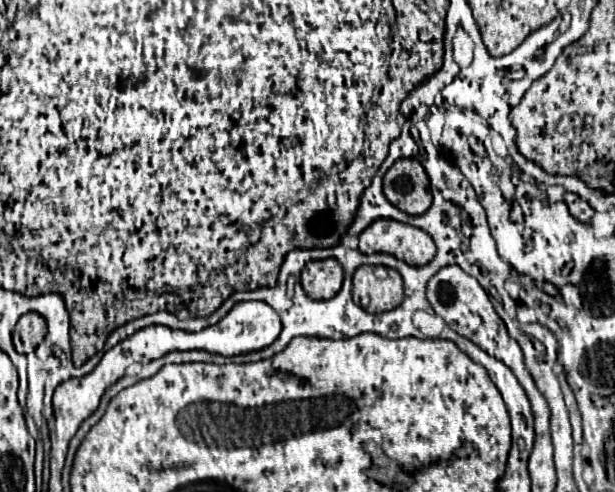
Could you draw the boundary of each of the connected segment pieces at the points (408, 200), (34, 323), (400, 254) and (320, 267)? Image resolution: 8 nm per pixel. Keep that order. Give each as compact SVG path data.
M405 157L395 161L383 177L387 199L409 215L421 215L431 205L429 177L417 159Z
M25 313L18 320L12 334L15 350L20 354L28 355L35 351L35 347L45 339L47 323L39 313Z
M377 219L359 233L359 251L391 253L409 265L427 265L435 257L435 243L419 227L393 219Z
M337 259L309 261L301 271L301 285L313 299L333 297L343 283L343 267Z

